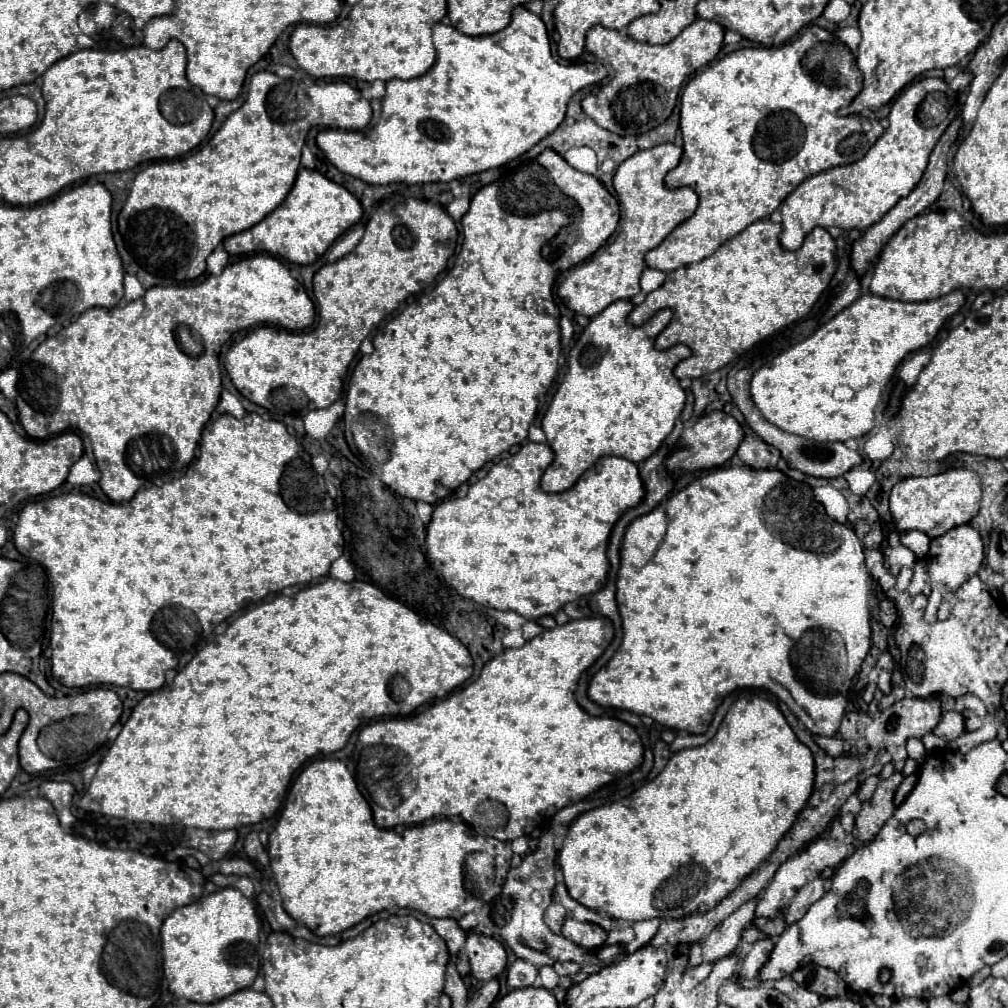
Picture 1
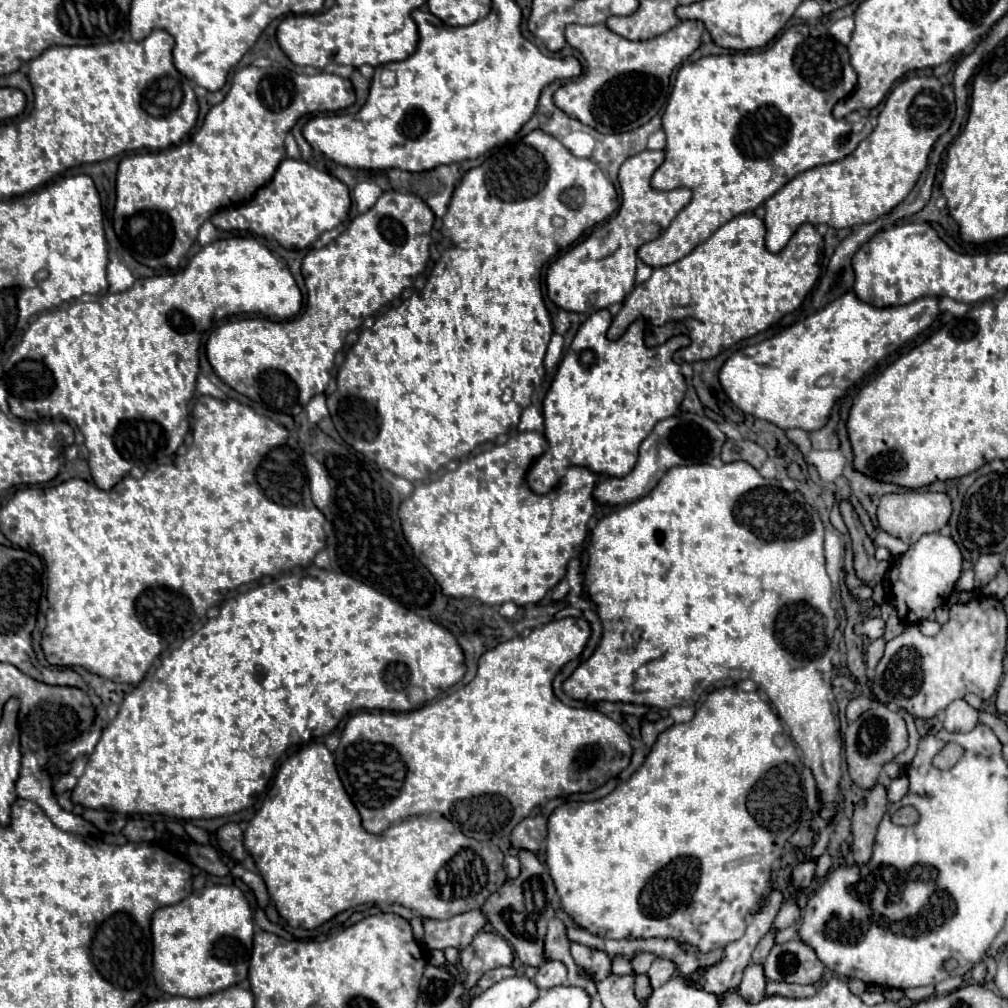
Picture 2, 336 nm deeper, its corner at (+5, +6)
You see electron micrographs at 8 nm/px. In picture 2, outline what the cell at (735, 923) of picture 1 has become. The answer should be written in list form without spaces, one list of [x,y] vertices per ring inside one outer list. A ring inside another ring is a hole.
[[[662,957],[654,959],[652,967],[648,969],[648,977],[650,977],[652,987],[658,989],[660,985],[664,985],[664,983],[674,975],[674,971],[676,971],[676,963],[674,963],[674,961],[662,959]]]

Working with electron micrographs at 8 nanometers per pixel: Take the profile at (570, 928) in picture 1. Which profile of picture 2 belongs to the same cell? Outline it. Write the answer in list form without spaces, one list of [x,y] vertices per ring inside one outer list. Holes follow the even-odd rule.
[[[570,943],[570,951],[578,967],[584,967],[594,973],[594,981],[600,981],[610,975],[610,957],[606,951],[598,951],[580,943]]]

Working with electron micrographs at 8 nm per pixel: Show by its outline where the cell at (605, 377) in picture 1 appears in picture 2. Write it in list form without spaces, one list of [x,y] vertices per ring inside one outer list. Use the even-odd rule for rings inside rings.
[[[608,309],[592,313],[578,329],[558,365],[542,407],[544,437],[548,439],[550,449],[526,475],[534,493],[550,493],[570,465],[582,465],[594,473],[624,477],[634,469],[638,447],[652,427],[658,421],[672,417],[684,399],[686,381],[680,373],[680,365],[672,361],[672,355],[680,345],[690,343],[686,335],[674,335],[664,345],[648,349],[644,345],[644,319],[634,321],[616,341],[606,337],[608,327]]]

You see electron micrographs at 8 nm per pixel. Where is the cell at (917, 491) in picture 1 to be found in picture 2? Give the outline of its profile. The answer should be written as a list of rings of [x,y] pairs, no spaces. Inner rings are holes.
[[[930,491],[888,493],[880,499],[880,505],[878,505],[880,529],[900,537],[908,545],[914,545],[924,533],[940,531],[948,523],[950,515],[952,515],[952,501],[946,493],[930,493]]]

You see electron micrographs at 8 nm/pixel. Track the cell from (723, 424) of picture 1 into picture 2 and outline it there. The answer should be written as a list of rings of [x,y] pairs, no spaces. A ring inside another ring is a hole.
[[[682,413],[668,417],[652,429],[652,433],[640,445],[640,457],[636,467],[626,477],[602,477],[594,489],[594,497],[600,503],[608,505],[624,505],[632,499],[640,499],[648,495],[658,481],[666,475],[668,469],[678,465],[694,465],[694,463],[710,463],[714,457],[720,455],[720,449],[726,441],[726,435],[718,429],[718,425],[696,413]]]

